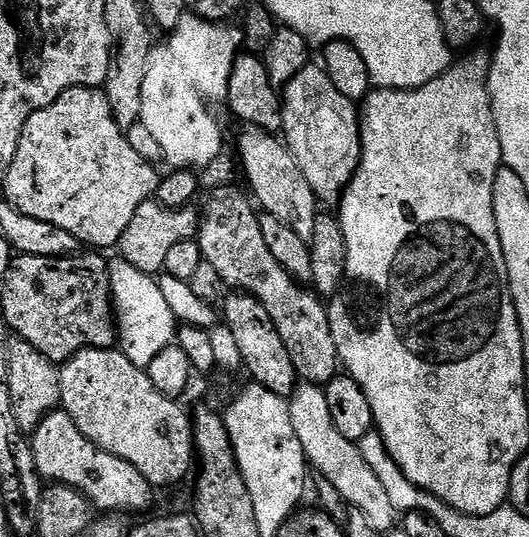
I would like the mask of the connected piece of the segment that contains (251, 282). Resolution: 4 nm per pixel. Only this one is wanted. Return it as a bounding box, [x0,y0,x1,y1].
[198,186,338,387]

